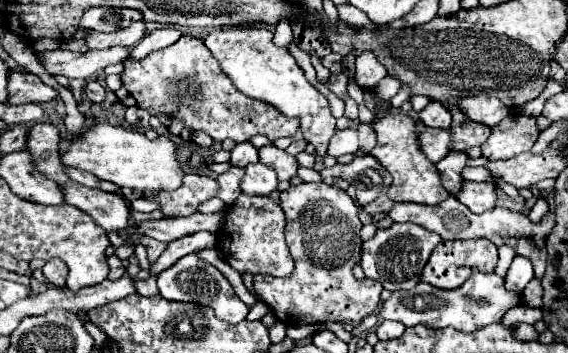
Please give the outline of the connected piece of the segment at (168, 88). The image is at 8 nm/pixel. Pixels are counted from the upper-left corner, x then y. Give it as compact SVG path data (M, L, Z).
M183 35L177 43L153 51L141 61L127 59L121 73L123 87L135 97L137 105L151 115L167 113L185 121L185 127L205 131L215 141L233 139L235 143L249 141L255 135L267 135L271 141L279 137L291 137L299 129L299 119L289 119L275 107L253 101L239 93L229 77L221 71L219 63L211 57L203 39Z

